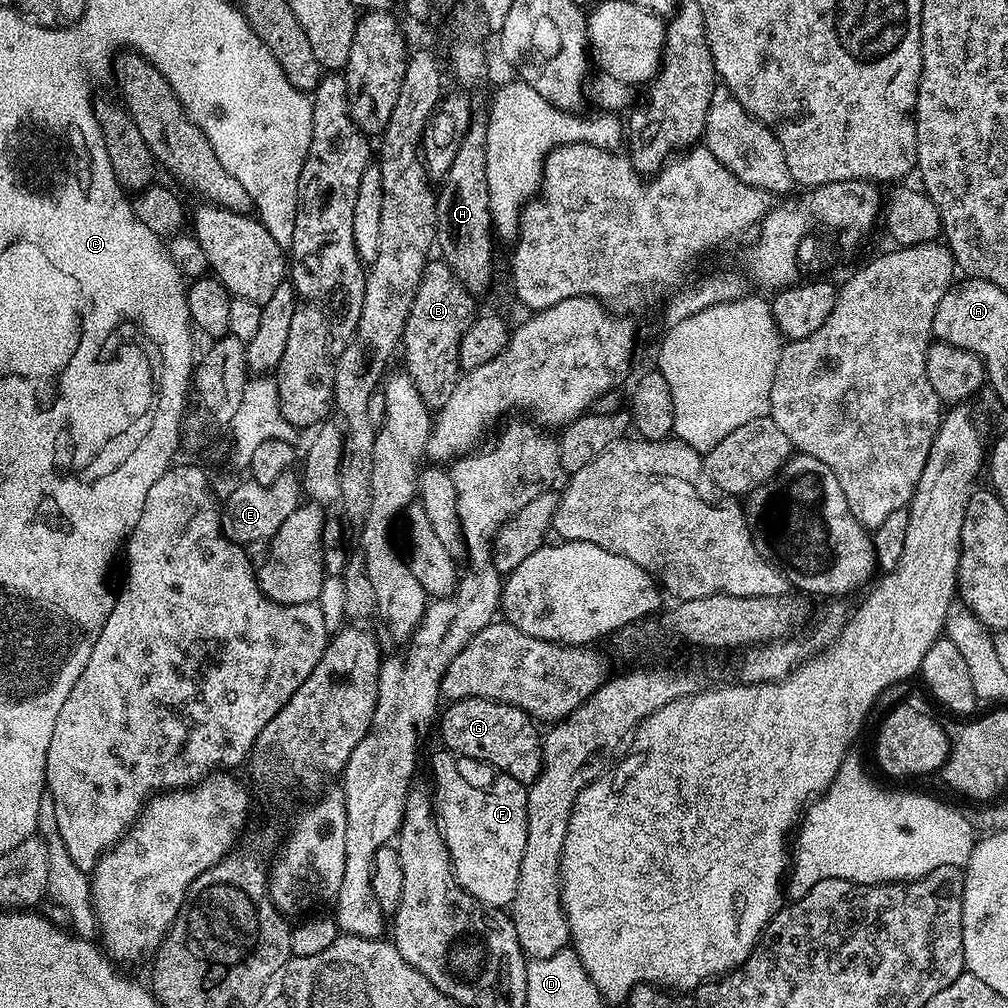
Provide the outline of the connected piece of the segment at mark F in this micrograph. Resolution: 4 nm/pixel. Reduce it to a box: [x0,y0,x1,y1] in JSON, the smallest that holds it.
[432,751,527,909]

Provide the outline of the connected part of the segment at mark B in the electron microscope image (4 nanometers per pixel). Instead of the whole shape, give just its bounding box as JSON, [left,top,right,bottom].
[402,259,478,410]

